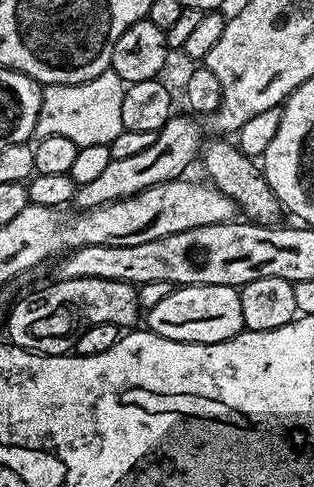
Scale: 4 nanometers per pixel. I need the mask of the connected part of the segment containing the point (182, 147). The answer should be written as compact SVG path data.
M173 116L157 131L153 144L144 148L142 152L136 152L122 160L111 159L111 163L101 171L101 176L93 180L93 184L85 184L78 187L73 199L74 205L79 208L99 206L102 202L116 202L122 198L133 196L150 186L156 186L162 182L171 182L174 178L186 175L187 165L198 159L201 147L205 141L205 134L198 126L196 119L191 116L179 118Z

